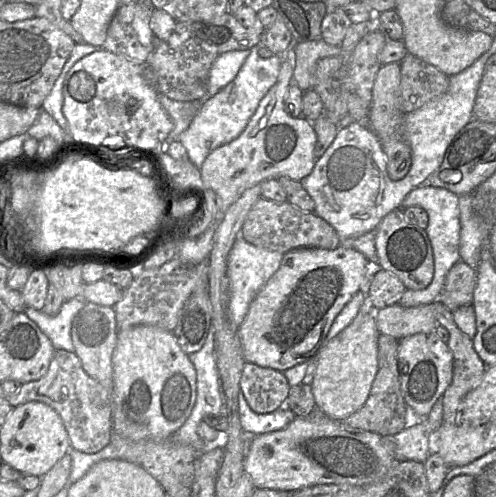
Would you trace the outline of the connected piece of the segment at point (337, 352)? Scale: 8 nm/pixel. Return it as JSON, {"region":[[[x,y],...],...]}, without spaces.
{"region":[[[370,299],[365,300],[355,319],[331,341],[326,342],[316,357],[316,370],[311,388],[316,408],[325,415],[344,420],[366,402],[378,370],[378,337],[376,310]]]}

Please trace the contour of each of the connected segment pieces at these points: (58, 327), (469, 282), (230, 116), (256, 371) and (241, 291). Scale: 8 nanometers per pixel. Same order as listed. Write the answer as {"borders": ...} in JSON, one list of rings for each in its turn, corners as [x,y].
{"borders":[[[[81,296],[65,301],[56,316],[47,315],[42,310],[31,307],[25,307],[24,313],[50,339],[55,350],[74,352],[71,339],[72,321],[84,307],[85,302],[89,301],[85,301]]],[[[459,261],[447,273],[441,293],[436,301],[440,301],[450,311],[461,306],[472,305],[476,285],[476,269]]],[[[258,45],[250,49],[250,54],[240,68],[236,77],[218,93],[201,104],[189,127],[178,137],[178,141],[183,144],[187,151],[189,160],[199,170],[210,152],[222,145],[230,143],[240,136],[255,113],[261,99],[277,81],[281,68],[280,57],[278,55],[273,55],[268,59],[261,58],[257,53],[257,49]]],[[[251,362],[244,363],[239,386],[249,407],[258,414],[284,406],[291,388],[284,372]]],[[[241,235],[235,240],[227,260],[227,276],[231,284],[229,309],[237,327],[243,323],[258,292],[280,267],[284,254],[279,251],[256,247],[246,242]]]]}

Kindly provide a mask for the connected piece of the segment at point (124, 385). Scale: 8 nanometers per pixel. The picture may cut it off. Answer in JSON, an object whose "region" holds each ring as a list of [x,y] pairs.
{"region":[[[139,325],[117,333],[112,356],[112,432],[131,440],[170,438],[196,402],[196,370],[172,331]]]}

